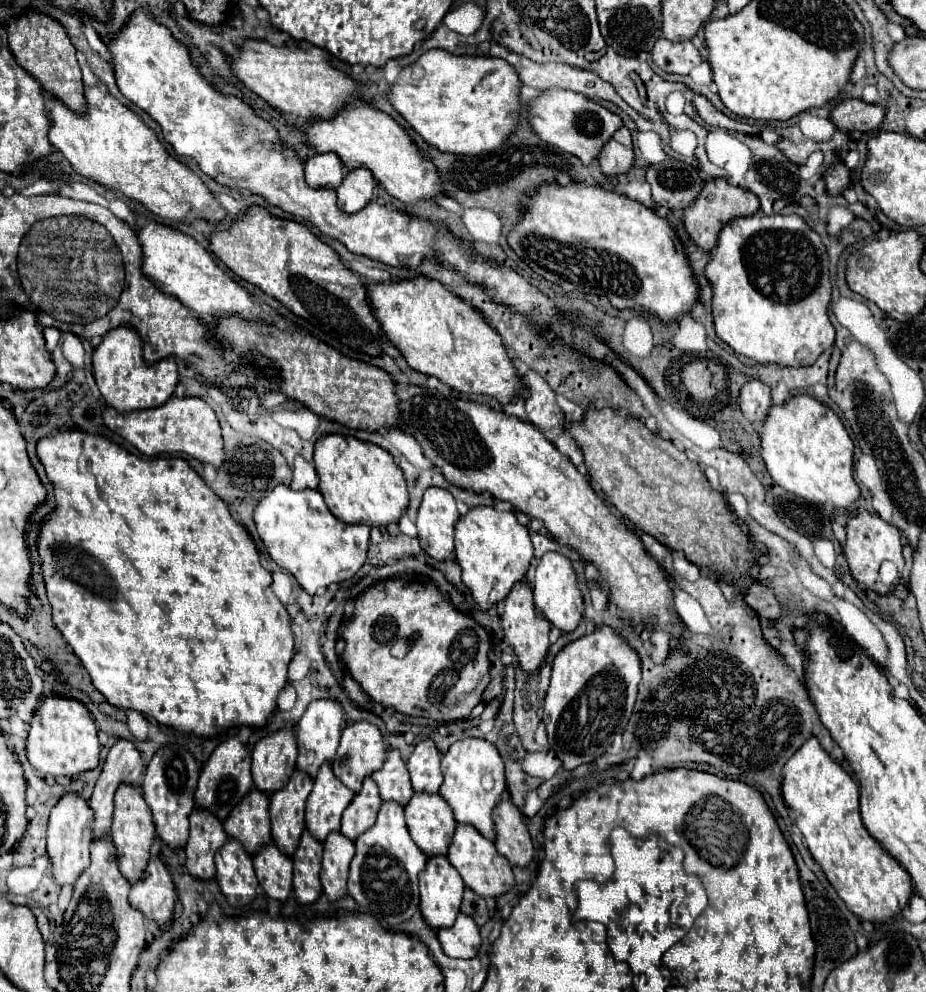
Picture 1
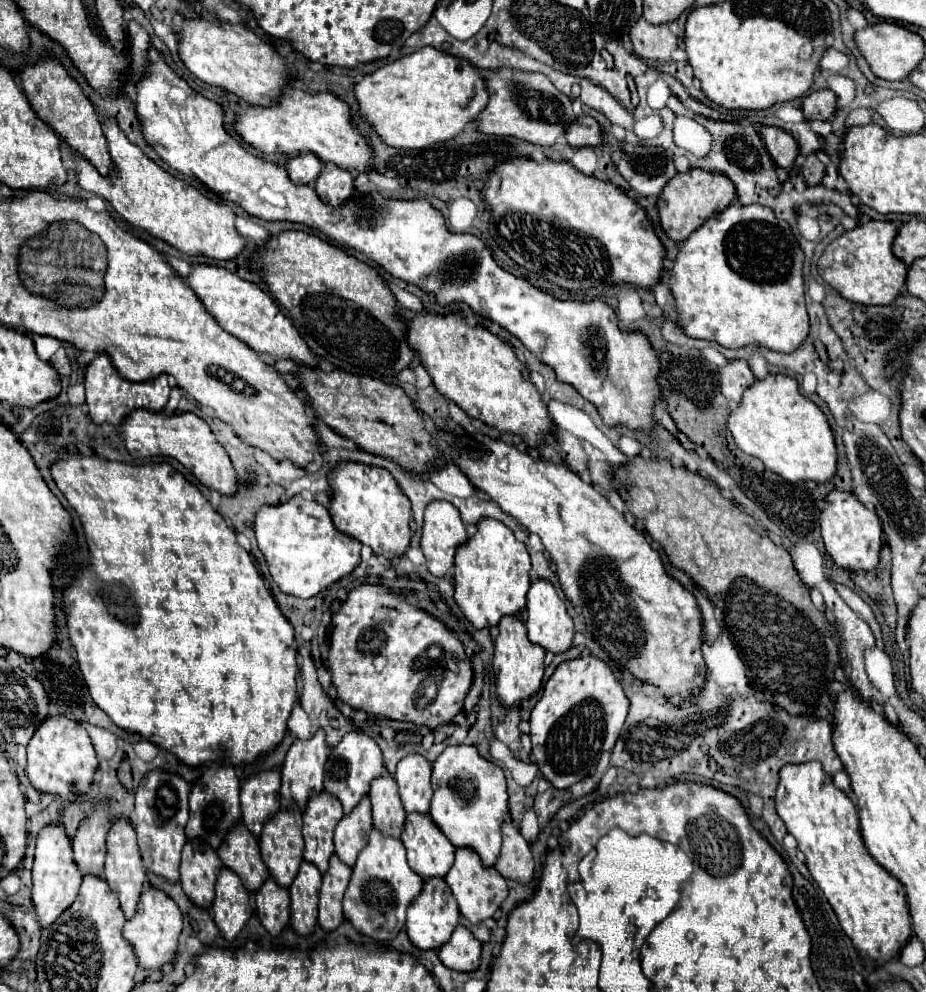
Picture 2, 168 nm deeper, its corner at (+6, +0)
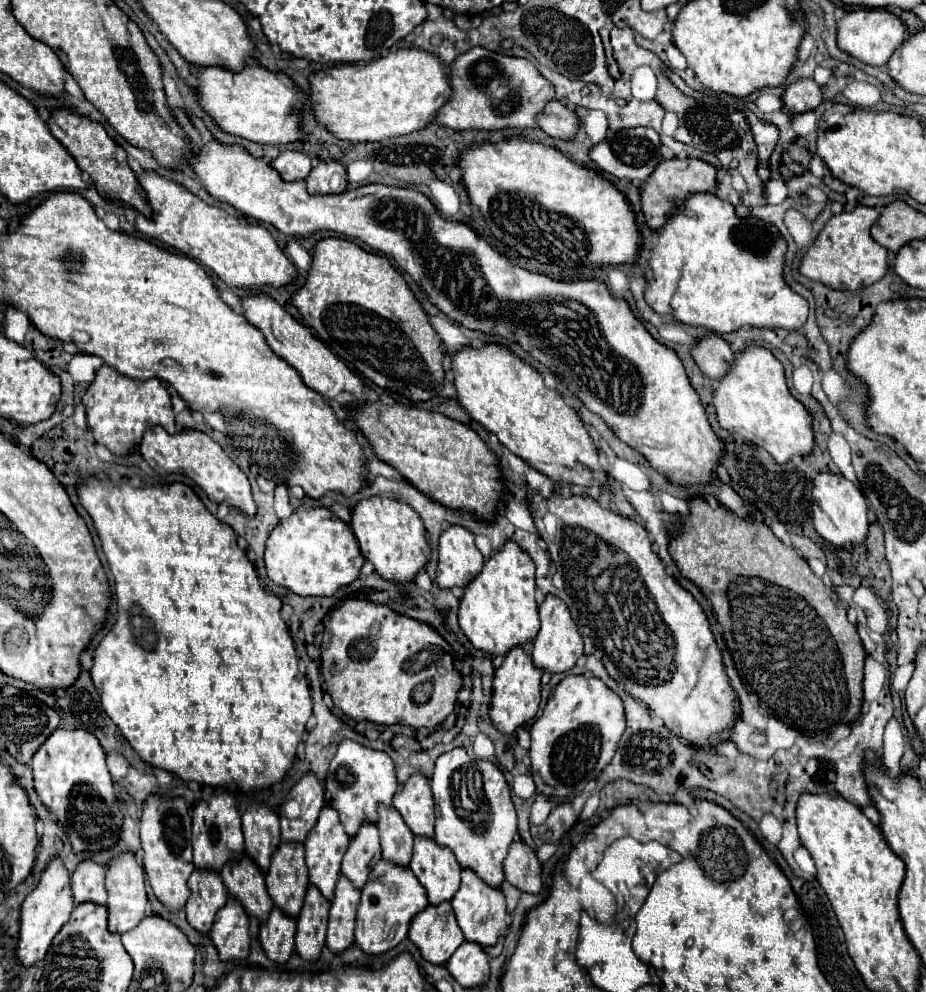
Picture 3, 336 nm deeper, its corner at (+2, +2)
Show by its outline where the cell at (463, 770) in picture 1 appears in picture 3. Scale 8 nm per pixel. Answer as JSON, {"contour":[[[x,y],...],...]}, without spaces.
{"contour":[[[457,747],[437,759],[431,789],[437,815],[435,841],[449,847],[461,867],[473,869],[485,883],[499,887],[503,859],[517,833],[517,815],[503,771],[491,761],[471,759],[463,747]]]}

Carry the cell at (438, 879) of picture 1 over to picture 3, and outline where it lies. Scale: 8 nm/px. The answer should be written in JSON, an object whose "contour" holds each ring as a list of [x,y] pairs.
{"contour":[[[449,901],[427,905],[423,911],[419,911],[419,915],[411,921],[409,939],[419,947],[427,961],[439,965],[445,965],[455,949],[465,941]]]}

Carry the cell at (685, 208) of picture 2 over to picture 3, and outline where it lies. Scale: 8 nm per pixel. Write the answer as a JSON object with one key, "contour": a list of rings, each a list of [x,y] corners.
{"contour":[[[695,157],[687,159],[665,159],[647,183],[641,187],[641,203],[645,221],[651,229],[661,229],[669,221],[669,211],[677,207],[677,203],[685,203],[685,199],[693,193],[713,193],[717,189],[717,169],[711,163],[705,163]]]}

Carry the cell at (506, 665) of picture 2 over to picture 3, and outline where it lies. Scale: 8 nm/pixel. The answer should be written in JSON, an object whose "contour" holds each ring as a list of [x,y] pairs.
{"contour":[[[513,647],[501,667],[495,671],[493,679],[493,699],[491,699],[491,721],[503,733],[515,733],[519,725],[531,721],[539,709],[541,701],[541,675],[543,671],[533,663],[533,659],[523,651],[523,647]]]}

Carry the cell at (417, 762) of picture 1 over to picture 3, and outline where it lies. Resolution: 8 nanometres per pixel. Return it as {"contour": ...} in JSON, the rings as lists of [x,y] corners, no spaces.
{"contour":[[[415,771],[401,785],[399,793],[393,797],[393,805],[415,835],[433,837],[435,801],[431,795],[429,779],[421,771]]]}

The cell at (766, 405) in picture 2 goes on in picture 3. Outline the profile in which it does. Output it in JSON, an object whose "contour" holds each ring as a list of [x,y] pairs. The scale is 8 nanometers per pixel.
{"contour":[[[749,345],[737,355],[727,377],[723,377],[715,389],[715,409],[719,425],[743,439],[763,447],[777,459],[777,463],[787,463],[793,457],[807,457],[815,449],[813,415],[799,403],[785,381],[783,365],[765,347]]]}

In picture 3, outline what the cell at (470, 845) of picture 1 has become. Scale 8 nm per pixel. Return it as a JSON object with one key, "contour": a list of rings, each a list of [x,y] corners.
{"contour":[[[461,871],[461,887],[457,889],[457,893],[451,899],[457,923],[465,935],[465,939],[475,941],[483,947],[497,943],[499,933],[503,931],[503,927],[507,927],[507,909],[505,909],[505,895],[501,889],[497,887],[489,887],[485,883],[481,883],[481,879],[477,879],[477,875],[473,875],[473,871]]]}

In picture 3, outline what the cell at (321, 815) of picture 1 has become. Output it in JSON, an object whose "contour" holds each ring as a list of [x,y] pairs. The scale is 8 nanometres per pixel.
{"contour":[[[323,807],[315,827],[305,839],[305,861],[309,869],[309,883],[319,887],[327,899],[333,899],[347,843],[349,835],[345,835],[337,811],[333,811],[333,807]]]}

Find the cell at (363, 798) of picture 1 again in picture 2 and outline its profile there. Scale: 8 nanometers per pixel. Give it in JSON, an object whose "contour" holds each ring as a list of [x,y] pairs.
{"contour":[[[369,797],[349,813],[349,817],[343,817],[335,829],[335,855],[349,867],[355,865],[359,851],[369,841],[369,833],[373,829],[371,823],[371,803]]]}

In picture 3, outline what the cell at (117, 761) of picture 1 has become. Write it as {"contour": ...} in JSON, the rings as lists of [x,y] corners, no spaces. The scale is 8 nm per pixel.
{"contour":[[[85,859],[77,865],[71,877],[73,883],[73,897],[75,903],[93,901],[93,903],[107,903],[107,891],[105,891],[105,865]]]}

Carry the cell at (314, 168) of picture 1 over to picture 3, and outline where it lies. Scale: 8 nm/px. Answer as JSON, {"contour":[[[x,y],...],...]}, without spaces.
{"contour":[[[283,151],[271,165],[279,171],[283,181],[305,179],[313,169],[311,159],[301,151]]]}

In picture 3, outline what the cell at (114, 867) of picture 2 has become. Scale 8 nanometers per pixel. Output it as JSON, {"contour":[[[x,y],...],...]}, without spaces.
{"contour":[[[131,851],[119,853],[109,865],[107,865],[107,881],[105,881],[109,899],[109,929],[115,933],[131,931],[139,925],[139,921],[147,915],[147,891],[145,891],[145,869],[139,861],[139,857]]]}

